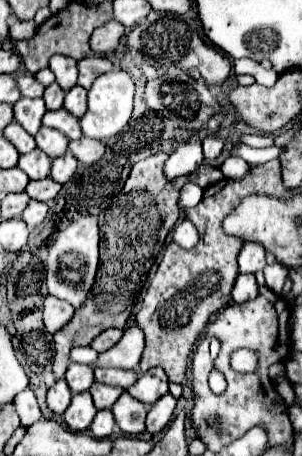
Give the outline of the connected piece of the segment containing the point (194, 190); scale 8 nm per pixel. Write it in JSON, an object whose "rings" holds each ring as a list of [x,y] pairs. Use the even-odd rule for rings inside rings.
{"rings":[[[187,183],[183,189],[181,189],[181,209],[189,209],[189,207],[195,207],[199,201],[201,201],[201,195],[203,195],[203,189],[197,185],[197,183]]]}

